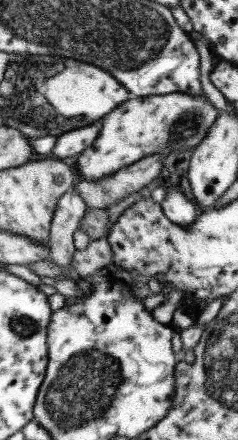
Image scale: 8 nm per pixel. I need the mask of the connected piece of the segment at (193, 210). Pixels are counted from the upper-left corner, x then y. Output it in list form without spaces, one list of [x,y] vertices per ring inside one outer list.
[[[166,182],[162,186],[168,191],[166,199],[160,202],[163,216],[178,227],[190,227],[198,216],[198,206],[186,200],[176,187]]]

